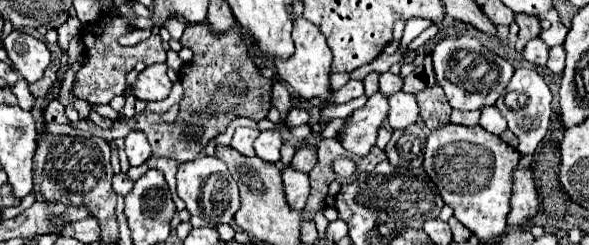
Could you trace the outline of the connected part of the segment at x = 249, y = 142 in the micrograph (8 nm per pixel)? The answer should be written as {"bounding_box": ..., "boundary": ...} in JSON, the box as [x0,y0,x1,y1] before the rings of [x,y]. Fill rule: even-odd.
{"bounding_box":[231,127,259,157],"boundary":[[[239,127],[231,139],[231,147],[237,149],[239,153],[247,155],[247,157],[253,157],[255,155],[255,149],[253,149],[253,139],[257,139],[259,131],[257,129],[251,129],[251,127]]]}

